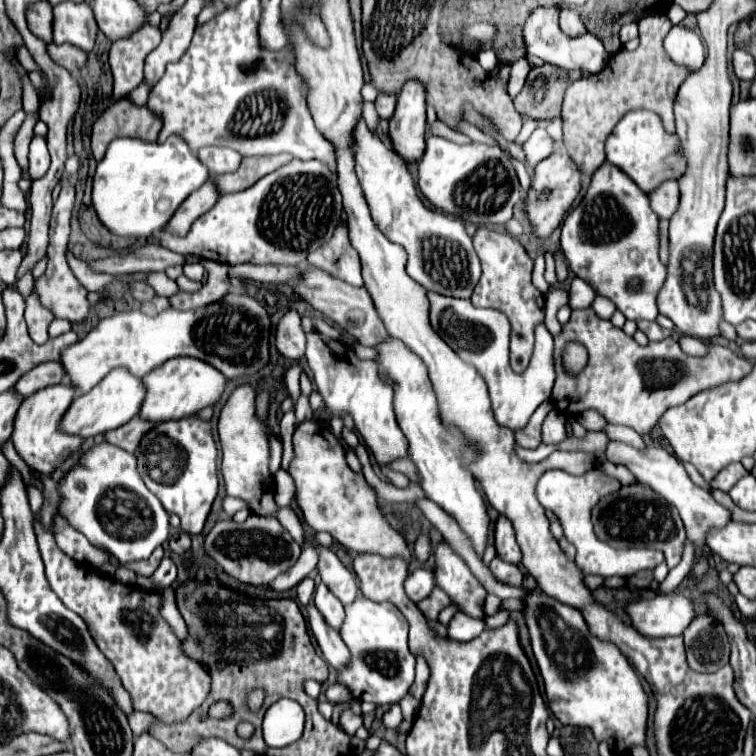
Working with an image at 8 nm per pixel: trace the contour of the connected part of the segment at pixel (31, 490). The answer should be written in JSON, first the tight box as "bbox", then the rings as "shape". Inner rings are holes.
{"bbox":[28,487,44,515],"shape":[[[28,487],[28,499],[30,499],[30,509],[34,511],[34,515],[38,515],[44,503],[44,495],[36,487]]]}

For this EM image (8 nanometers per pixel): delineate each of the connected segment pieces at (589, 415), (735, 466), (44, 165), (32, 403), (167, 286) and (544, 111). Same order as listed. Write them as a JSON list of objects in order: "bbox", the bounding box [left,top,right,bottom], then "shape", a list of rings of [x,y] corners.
[{"bbox":[578,411,608,431],"shape":[[[584,411],[578,415],[578,421],[588,429],[588,431],[602,431],[608,421],[598,413],[598,411]]]},{"bbox":[710,463,748,493],"shape":[[[730,463],[730,465],[726,465],[726,467],[714,477],[714,481],[710,483],[710,487],[728,493],[728,491],[732,489],[732,485],[734,485],[738,479],[742,479],[746,473],[748,473],[748,471],[742,467],[742,463]]]},{"bbox":[28,135,50,179],"shape":[[[34,135],[32,143],[30,143],[30,169],[28,169],[28,173],[34,179],[40,179],[48,171],[48,167],[50,167],[50,155],[46,149],[46,139]]]},{"bbox":[12,383,80,473],"shape":[[[60,383],[60,385],[52,385],[46,389],[36,391],[34,395],[26,397],[24,403],[20,405],[20,411],[16,413],[14,419],[14,431],[12,431],[12,443],[14,449],[18,451],[18,455],[28,463],[30,469],[38,471],[38,473],[52,473],[72,451],[76,451],[80,447],[80,439],[72,437],[72,435],[64,435],[58,431],[58,421],[62,419],[64,411],[70,407],[70,403],[74,401],[74,387]]]},{"bbox":[146,273,180,297],"shape":[[[148,273],[146,283],[152,285],[156,289],[156,293],[162,295],[162,297],[172,297],[172,295],[176,295],[180,291],[178,285],[172,279],[166,277],[166,273]]]},{"bbox":[514,81,568,121],"shape":[[[560,81],[558,87],[554,89],[534,89],[532,93],[518,93],[514,97],[516,111],[522,117],[538,121],[550,121],[558,117],[566,85],[568,85],[566,81]]]}]

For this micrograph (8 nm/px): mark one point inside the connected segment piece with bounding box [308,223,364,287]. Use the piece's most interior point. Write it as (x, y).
(338, 257)

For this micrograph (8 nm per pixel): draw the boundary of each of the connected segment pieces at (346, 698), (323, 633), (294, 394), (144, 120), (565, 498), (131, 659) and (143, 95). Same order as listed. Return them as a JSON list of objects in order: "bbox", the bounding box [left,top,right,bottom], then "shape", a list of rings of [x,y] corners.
[{"bbox":[326,681,360,713],"shape":[[[336,681],[336,683],[332,683],[328,689],[326,689],[326,699],[330,701],[330,703],[348,703],[356,713],[360,713],[360,703],[358,703],[358,699],[352,699],[352,693],[344,687],[344,685],[340,685],[340,681]]]},{"bbox":[306,605,348,673],"shape":[[[314,605],[306,607],[308,617],[310,617],[310,629],[322,649],[324,659],[328,661],[330,667],[334,667],[338,673],[344,671],[344,667],[348,667],[348,647],[342,643],[340,633],[336,629],[332,629],[328,623],[324,623],[322,615],[318,613],[318,609]]]},{"bbox":[285,362,302,406],"shape":[[[299,362],[292,364],[292,366],[287,370],[285,374],[285,384],[289,392],[290,397],[293,400],[294,406],[297,403],[297,400],[301,394],[300,390],[300,376],[302,368],[300,367]]]},{"bbox":[92,99,162,161],"shape":[[[126,99],[114,101],[92,127],[92,155],[100,161],[110,141],[118,137],[134,137],[156,141],[162,121],[148,109],[136,107]]]},{"bbox":[536,469,664,579],"shape":[[[590,469],[580,477],[574,477],[566,471],[548,470],[538,481],[536,485],[536,495],[538,501],[546,507],[552,509],[562,527],[564,527],[564,535],[566,539],[576,547],[576,565],[580,567],[580,571],[584,571],[584,575],[600,575],[604,579],[608,577],[632,577],[638,571],[644,569],[654,569],[658,563],[664,561],[664,555],[660,555],[660,551],[654,549],[614,549],[606,543],[602,543],[594,531],[592,531],[592,521],[590,521],[590,511],[592,507],[606,497],[612,491],[620,489],[620,481],[616,481],[614,477],[608,477],[602,469]]]},{"bbox":[34,519,210,725],"shape":[[[36,519],[34,531],[52,591],[70,611],[86,621],[96,645],[112,661],[122,685],[132,695],[134,709],[148,711],[168,725],[184,721],[208,697],[210,679],[200,663],[184,655],[180,647],[182,641],[174,635],[168,623],[164,623],[160,615],[160,597],[138,585],[124,587],[112,575],[106,575],[88,563],[76,563],[60,551],[54,533]]]},{"bbox":[124,83,151,106],"shape":[[[142,83],[136,89],[128,93],[124,98],[130,100],[138,106],[142,106],[147,103],[150,91],[151,88],[146,83]]]}]

